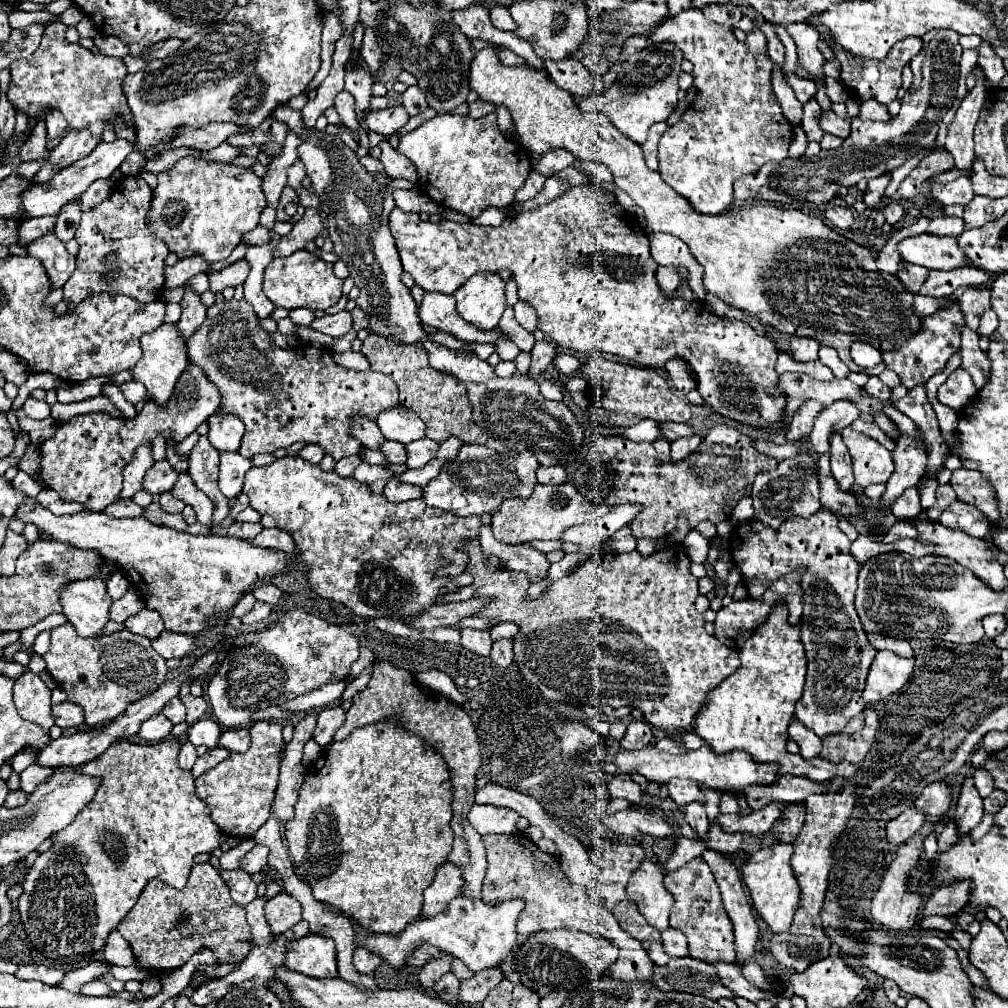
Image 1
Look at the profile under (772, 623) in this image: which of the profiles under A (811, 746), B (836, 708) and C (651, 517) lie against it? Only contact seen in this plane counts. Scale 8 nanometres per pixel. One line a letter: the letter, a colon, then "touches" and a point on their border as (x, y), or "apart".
A: touches (807, 758)
B: touches (806, 668)
C: apart

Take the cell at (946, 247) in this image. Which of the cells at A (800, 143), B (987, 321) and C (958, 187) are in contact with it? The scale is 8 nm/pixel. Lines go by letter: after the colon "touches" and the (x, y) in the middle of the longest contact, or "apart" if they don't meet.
A: apart
B: apart
C: apart

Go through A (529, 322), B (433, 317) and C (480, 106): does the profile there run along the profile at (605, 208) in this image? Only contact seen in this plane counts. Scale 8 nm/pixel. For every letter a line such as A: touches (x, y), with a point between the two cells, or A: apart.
A: touches (533, 310)
B: touches (438, 291)
C: apart

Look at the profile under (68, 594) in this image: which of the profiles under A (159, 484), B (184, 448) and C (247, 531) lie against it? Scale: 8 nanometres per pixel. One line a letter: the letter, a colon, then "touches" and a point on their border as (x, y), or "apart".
A: apart
B: apart
C: apart

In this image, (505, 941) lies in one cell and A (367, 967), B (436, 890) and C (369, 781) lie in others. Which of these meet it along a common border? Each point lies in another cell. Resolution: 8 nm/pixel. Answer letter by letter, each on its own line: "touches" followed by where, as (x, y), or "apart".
A: touches (371, 951)
B: touches (442, 910)
C: touches (399, 933)

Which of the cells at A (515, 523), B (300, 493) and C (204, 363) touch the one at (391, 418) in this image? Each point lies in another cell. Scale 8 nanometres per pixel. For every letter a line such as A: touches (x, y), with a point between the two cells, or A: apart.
A: apart
B: apart
C: touches (386, 409)

